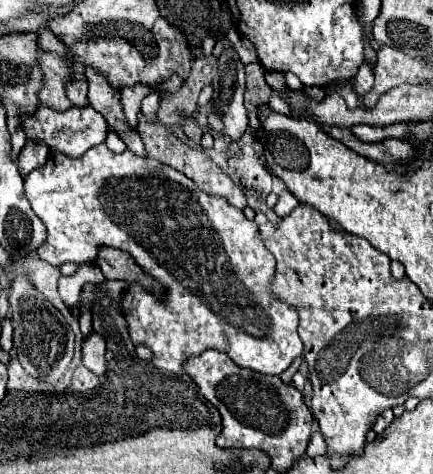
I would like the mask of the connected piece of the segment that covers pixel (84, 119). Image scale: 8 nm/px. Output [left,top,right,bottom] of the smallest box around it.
[21,107,107,157]

